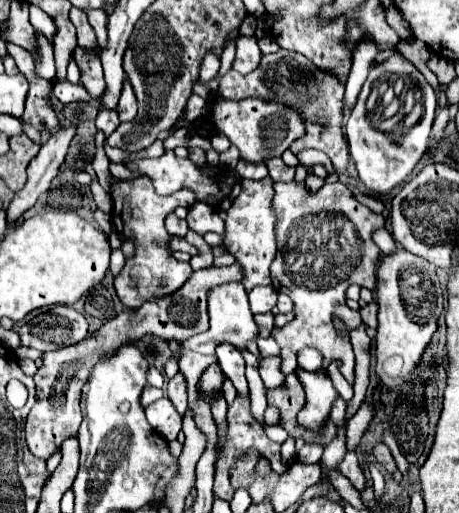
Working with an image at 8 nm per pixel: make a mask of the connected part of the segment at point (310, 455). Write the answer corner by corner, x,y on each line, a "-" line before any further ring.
305,444
297,453
297,460
305,464
318,463
323,455
324,448
318,445

